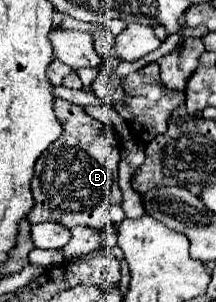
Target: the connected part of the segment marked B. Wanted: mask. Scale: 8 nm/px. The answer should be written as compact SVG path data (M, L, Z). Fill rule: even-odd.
M56 98L54 112L64 128L64 134L38 158L38 168L32 178L36 204L28 214L28 220L30 224L50 220L66 228L80 224L96 230L110 230L108 206L122 204L122 192L118 188L120 148L102 134L104 124L90 118L82 106Z

